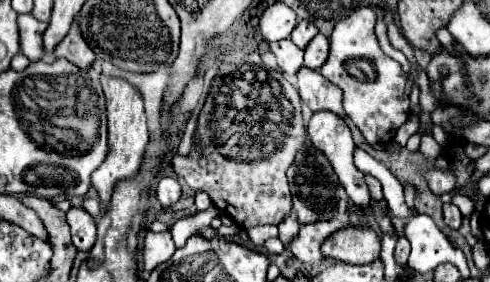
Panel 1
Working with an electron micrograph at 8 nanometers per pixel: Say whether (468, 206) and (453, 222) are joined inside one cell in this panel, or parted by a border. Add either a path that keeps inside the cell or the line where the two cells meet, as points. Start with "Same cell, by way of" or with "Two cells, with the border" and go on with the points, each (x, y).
Two cells, with the border (452, 202), (454, 205), (456, 205), (456, 207), (458, 207), (458, 209), (460, 209), (463, 217)

